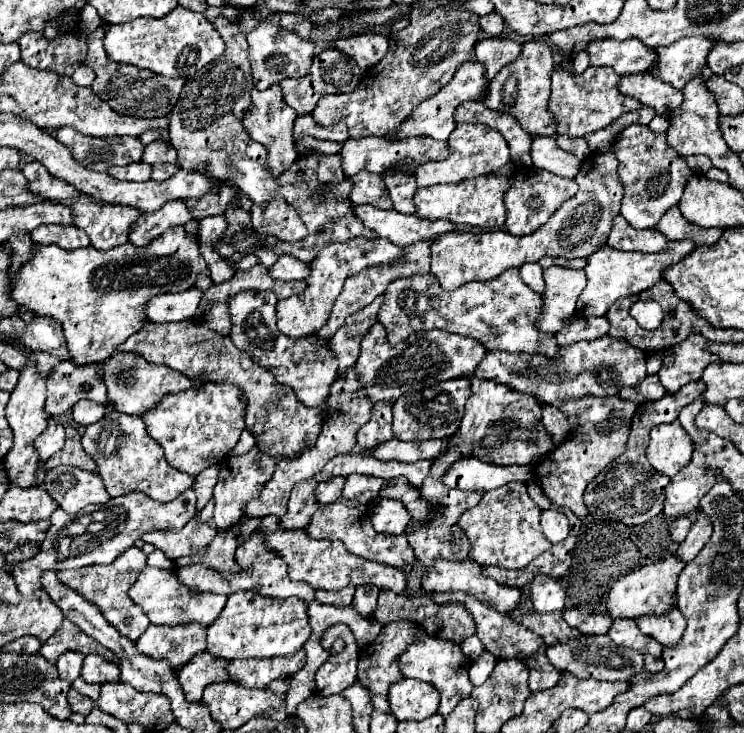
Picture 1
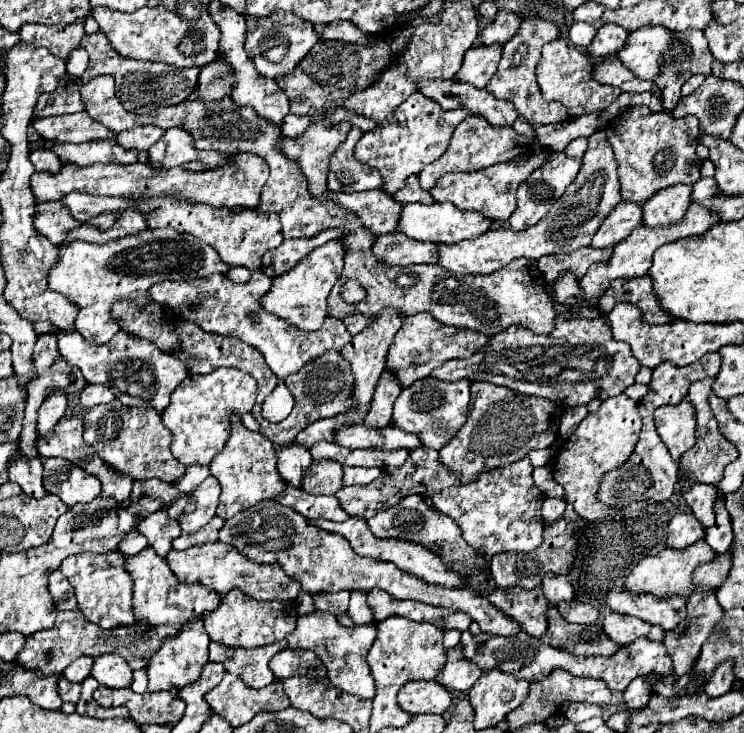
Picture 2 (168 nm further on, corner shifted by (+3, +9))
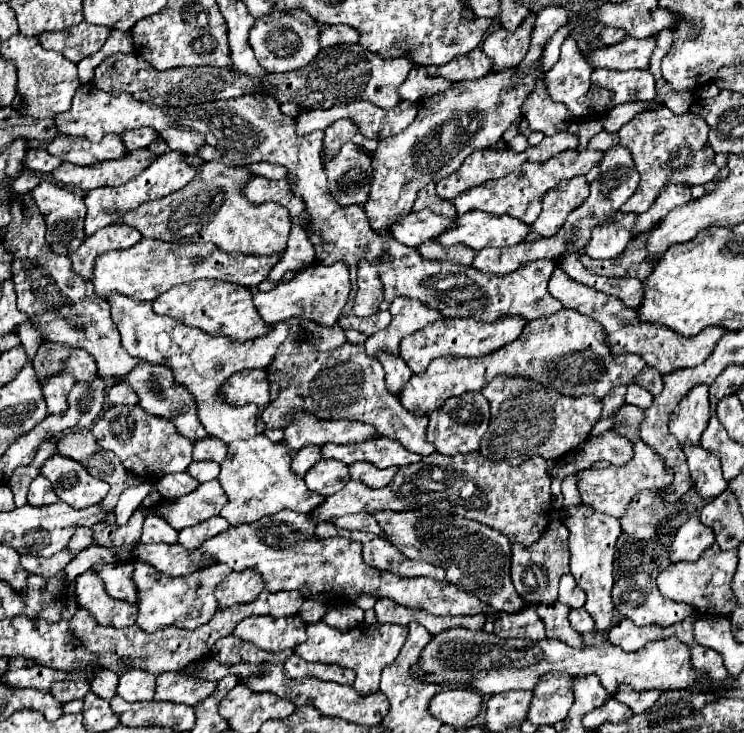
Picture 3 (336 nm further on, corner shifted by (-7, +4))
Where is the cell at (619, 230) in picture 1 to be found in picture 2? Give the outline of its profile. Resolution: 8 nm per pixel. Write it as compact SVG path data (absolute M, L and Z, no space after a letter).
M621 201L601 223L599 231L593 235L591 247L611 247L629 237L629 233L641 225L641 207L631 201Z

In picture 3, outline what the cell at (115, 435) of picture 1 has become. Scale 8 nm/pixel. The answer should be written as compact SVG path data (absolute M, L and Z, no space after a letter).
M111 406L93 424L93 436L101 448L119 456L129 474L143 482L159 482L167 474L185 472L191 464L193 442L183 438L171 420L147 414L141 406Z

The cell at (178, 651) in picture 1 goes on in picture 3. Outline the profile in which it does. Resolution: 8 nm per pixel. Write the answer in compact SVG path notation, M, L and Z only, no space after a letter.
M183 668L177 672L163 672L157 676L155 700L169 700L181 704L195 704L207 698L215 690L217 682L203 682L203 678L191 678L183 674Z

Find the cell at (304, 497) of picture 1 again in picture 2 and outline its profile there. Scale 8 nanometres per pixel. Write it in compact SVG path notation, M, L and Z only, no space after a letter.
M287 445L283 449L279 449L279 463L277 469L281 473L281 477L291 483L293 487L301 487L301 477L305 475L305 469L309 467L309 463L313 461L311 453L307 447L303 445Z

